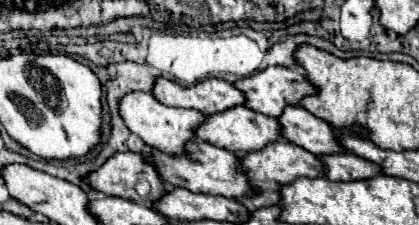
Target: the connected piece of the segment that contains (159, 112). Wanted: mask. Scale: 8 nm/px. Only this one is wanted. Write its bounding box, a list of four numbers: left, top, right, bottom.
[119,92,207,156]

